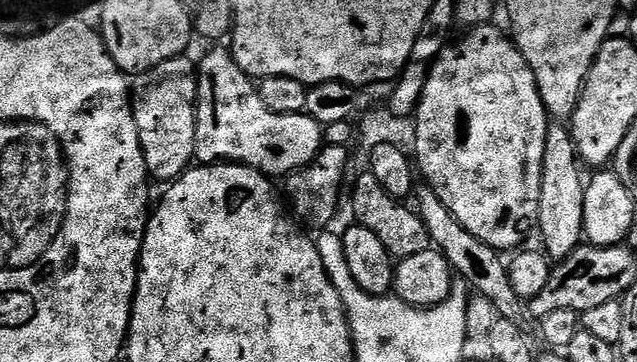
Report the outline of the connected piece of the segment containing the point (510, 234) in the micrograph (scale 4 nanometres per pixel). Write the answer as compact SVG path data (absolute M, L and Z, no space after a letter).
M492 25L474 27L468 32L466 39L450 42L444 51L432 62L428 68L426 85L422 91L421 100L418 102L415 118L417 128L415 129L415 143L412 150L415 155L415 167L418 172L425 174L424 182L437 194L442 205L450 211L467 232L473 234L481 242L485 242L498 253L512 252L520 248L525 239L525 234L535 227L537 210L539 209L539 193L541 192L541 166L543 165L543 145L551 126L551 116L545 109L545 102L541 100L541 94L535 81L535 73L531 73L531 65L519 53L516 43L508 34L501 32Z

